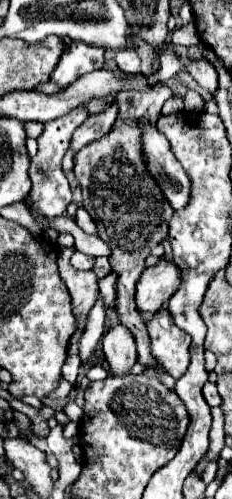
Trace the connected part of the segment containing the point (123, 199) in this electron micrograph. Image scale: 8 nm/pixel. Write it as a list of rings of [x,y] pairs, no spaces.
[[[161,82],[145,94],[119,92],[113,102],[119,108],[113,128],[103,138],[83,146],[75,154],[75,168],[73,168],[83,188],[83,206],[87,208],[93,222],[97,224],[99,238],[107,242],[111,248],[109,264],[111,270],[117,272],[115,312],[119,316],[119,322],[131,330],[137,344],[139,362],[147,368],[155,368],[159,374],[167,374],[167,372],[155,362],[151,354],[145,320],[139,318],[139,312],[135,310],[133,294],[135,294],[135,282],[139,274],[145,270],[145,258],[151,254],[153,242],[165,240],[169,220],[175,214],[175,210],[163,196],[159,184],[153,182],[153,176],[147,170],[147,160],[143,152],[143,132],[141,132],[141,122],[157,124],[157,118],[161,116],[161,106],[171,94],[173,94],[171,88]]]

